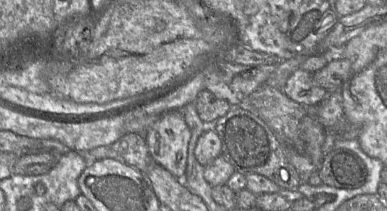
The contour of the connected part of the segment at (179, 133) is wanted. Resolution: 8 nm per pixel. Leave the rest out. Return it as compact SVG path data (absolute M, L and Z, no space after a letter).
M180 110L158 116L145 131L144 137L154 161L177 179L186 172L190 129Z

